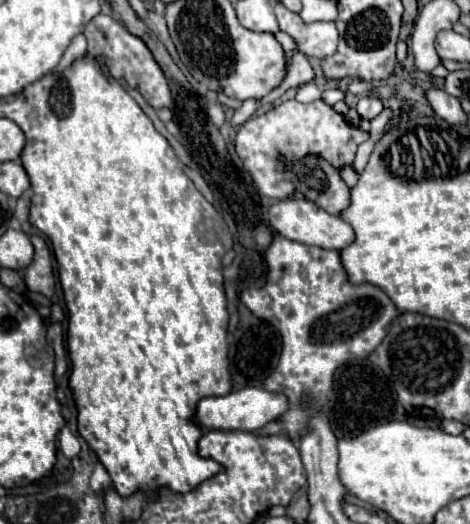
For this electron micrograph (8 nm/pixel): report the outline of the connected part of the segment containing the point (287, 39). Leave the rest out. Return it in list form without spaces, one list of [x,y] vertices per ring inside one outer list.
[[[277,32],[277,34],[275,34],[275,38],[277,38],[277,42],[283,46],[283,50],[285,50],[287,70],[289,70],[289,66],[291,66],[291,58],[293,58],[293,54],[297,52],[297,42],[295,42],[289,34],[285,34],[285,32]]]

